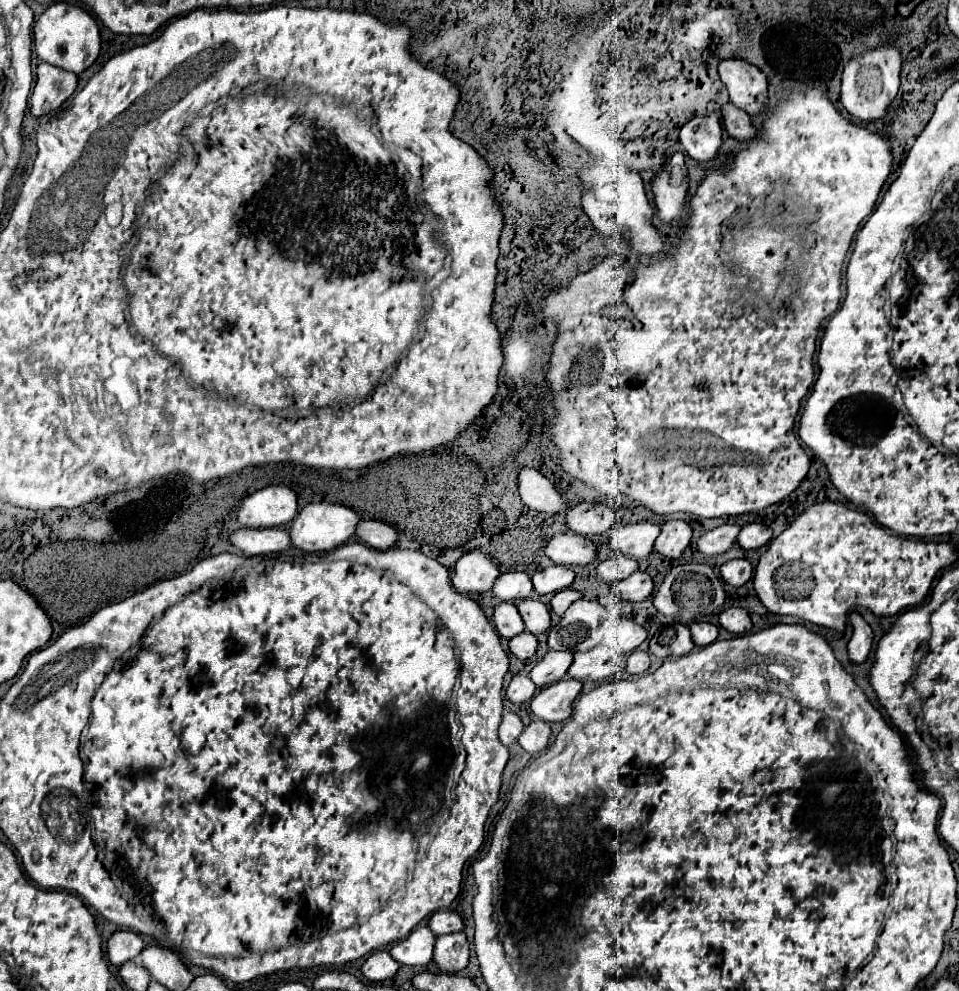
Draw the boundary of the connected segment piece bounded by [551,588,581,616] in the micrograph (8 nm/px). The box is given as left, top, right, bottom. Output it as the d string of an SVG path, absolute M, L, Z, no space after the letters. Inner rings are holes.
M565 588L565 590L561 590L561 592L557 592L557 594L553 596L551 608L553 608L553 612L555 612L557 616L563 616L565 610L567 610L573 602L577 602L579 598L581 598L579 592L575 592L575 590L571 590L571 588Z

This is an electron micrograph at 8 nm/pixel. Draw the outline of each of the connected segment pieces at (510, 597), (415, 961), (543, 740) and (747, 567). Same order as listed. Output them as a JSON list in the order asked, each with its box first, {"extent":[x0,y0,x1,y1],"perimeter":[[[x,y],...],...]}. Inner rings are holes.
[{"extent":[493,572,533,602],"perimeter":[[[509,572],[509,574],[501,574],[497,578],[493,592],[503,602],[525,600],[533,592],[533,582],[525,572]]]},{"extent":[391,928,435,966],"perimeter":[[[415,928],[407,938],[399,940],[391,948],[391,956],[405,964],[405,966],[425,966],[433,960],[433,948],[435,948],[435,934],[427,928]]]},{"extent":[519,720,551,754],"perimeter":[[[533,720],[525,730],[523,734],[519,736],[519,744],[525,752],[529,754],[537,754],[541,750],[547,748],[549,744],[549,738],[551,738],[551,728],[547,722],[543,720]]]},{"extent":[721,560,753,586],"perimeter":[[[729,560],[721,566],[721,578],[731,586],[743,586],[751,580],[753,566],[747,560]]]}]

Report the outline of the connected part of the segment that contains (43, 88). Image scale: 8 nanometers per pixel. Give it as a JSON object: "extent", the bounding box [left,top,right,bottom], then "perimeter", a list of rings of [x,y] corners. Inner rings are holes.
{"extent":[31,62,77,116],"perimeter":[[[47,62],[37,66],[37,82],[31,94],[31,114],[43,116],[57,110],[77,88],[77,74],[65,72]]]}

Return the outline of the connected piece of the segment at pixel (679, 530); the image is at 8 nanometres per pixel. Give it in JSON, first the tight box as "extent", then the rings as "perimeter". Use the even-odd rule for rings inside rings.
{"extent":[655,520,693,558],"perimeter":[[[671,520],[661,526],[661,534],[655,540],[655,550],[667,558],[679,558],[691,544],[693,530],[683,520]]]}

